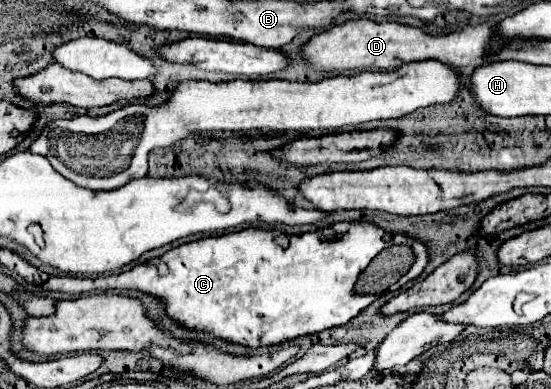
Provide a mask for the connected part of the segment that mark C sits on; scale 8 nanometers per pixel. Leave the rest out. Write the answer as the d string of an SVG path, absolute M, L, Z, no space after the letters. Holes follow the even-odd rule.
M341 221L335 225L329 225L325 229L313 229L301 235L293 235L285 241L285 245L277 243L277 237L281 237L283 231L277 229L241 229L235 233L219 235L219 237L205 237L199 241L185 243L181 247L175 247L177 251L167 251L163 257L141 263L129 271L123 271L119 275L109 275L109 277L95 277L95 279L85 279L85 277L55 277L47 275L39 269L35 269L35 281L37 285L49 289L49 291L65 291L65 293L87 293L95 289L125 289L127 285L137 291L147 291L151 295L157 295L161 301L167 305L167 313L179 321L183 327L191 331L207 331L217 337L223 337L233 343L249 345L249 347L269 347L283 343L287 339L295 339L301 335L309 333L319 333L331 327L341 327L349 323L353 317L357 317L365 307L369 307L377 295L357 295L355 293L355 283L359 275L367 269L369 261L383 249L391 245L409 245L413 247L415 253L427 253L429 263L429 249L425 243L403 235L403 233L389 233L383 231L381 227L365 221ZM343 233L345 237L341 241L331 241L323 243L319 241L319 235L335 235ZM165 263L169 267L169 275L161 277L157 273L157 265Z

